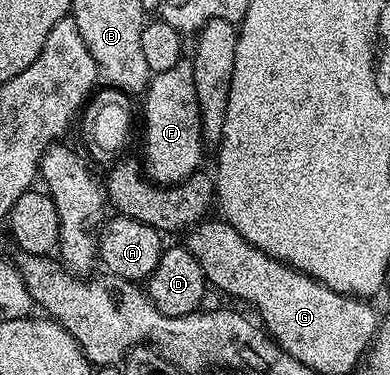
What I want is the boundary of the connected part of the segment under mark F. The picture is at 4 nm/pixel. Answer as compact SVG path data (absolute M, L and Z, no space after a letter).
M190 61L173 64L160 74L152 74L145 91L147 103L143 114L147 117L147 162L145 173L152 182L174 184L184 182L200 169L203 162L203 121L197 104L197 84L193 84Z

